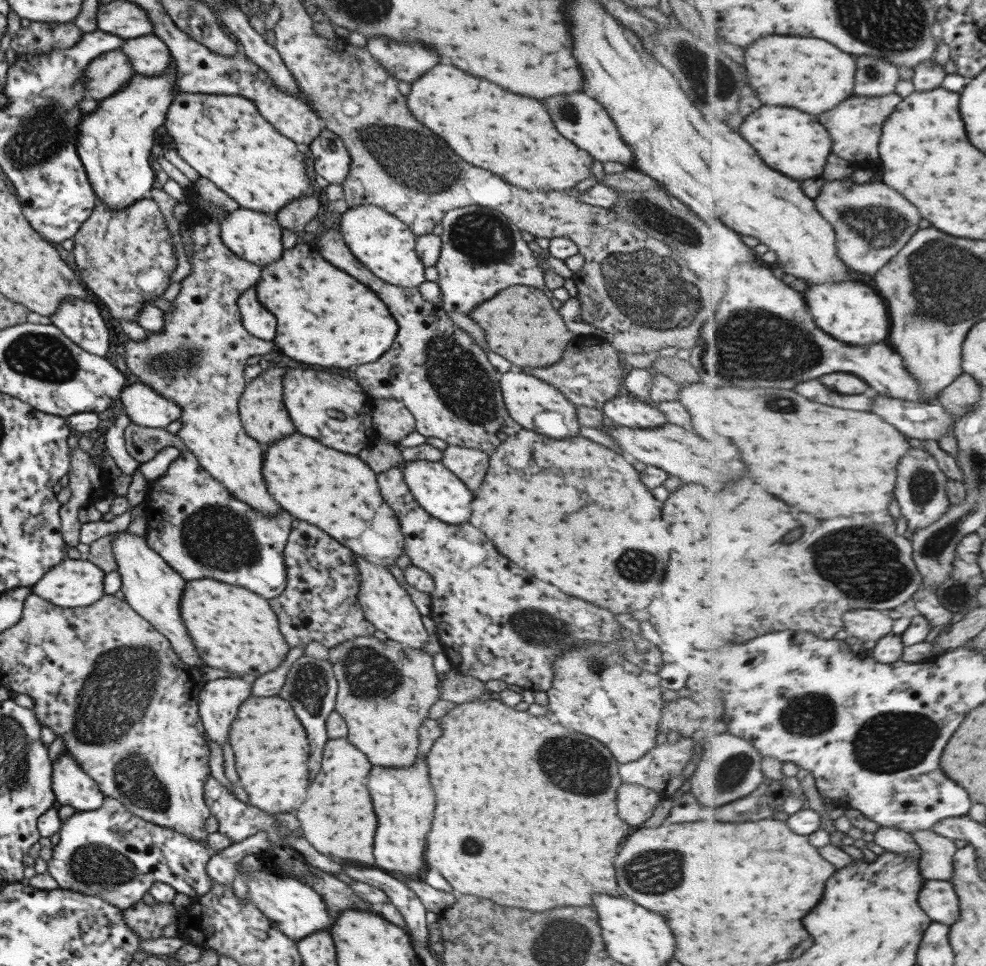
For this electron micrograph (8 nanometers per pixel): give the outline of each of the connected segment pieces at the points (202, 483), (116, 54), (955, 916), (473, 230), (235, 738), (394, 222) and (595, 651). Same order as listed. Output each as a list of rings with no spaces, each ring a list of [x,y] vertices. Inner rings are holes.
[[[188,449],[180,451],[166,473],[147,481],[143,502],[148,547],[160,554],[184,581],[216,578],[267,599],[286,589],[283,553],[290,537],[292,516],[284,510],[276,516],[262,516],[205,471]]]
[[[120,48],[92,59],[84,72],[83,86],[89,99],[101,101],[124,89],[134,75],[132,60]]]
[[[929,880],[920,897],[934,921],[953,925],[962,919],[962,899],[952,880]]]
[[[478,205],[453,208],[441,224],[441,253],[435,265],[439,272],[440,305],[446,313],[469,315],[478,304],[514,284],[544,288],[544,271],[535,252],[522,239],[516,223],[502,211]]]
[[[276,695],[250,698],[240,706],[230,728],[230,746],[236,754],[236,770],[250,803],[270,815],[296,810],[308,790],[308,736],[290,702]]]
[[[349,207],[340,218],[339,231],[352,254],[378,278],[402,288],[416,288],[425,281],[425,266],[415,251],[417,236],[382,207]]]
[[[592,643],[588,648],[574,652],[564,652],[564,656],[553,662],[554,680],[547,690],[548,709],[553,718],[560,724],[572,726],[576,732],[592,736],[610,748],[612,756],[622,764],[642,758],[655,746],[657,726],[662,716],[662,688],[659,676],[627,661],[620,654],[604,648],[601,644]]]

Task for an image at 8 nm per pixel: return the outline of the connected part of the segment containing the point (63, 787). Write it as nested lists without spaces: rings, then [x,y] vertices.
[[[66,751],[53,762],[51,785],[57,806],[93,811],[104,804],[105,797],[98,783]]]

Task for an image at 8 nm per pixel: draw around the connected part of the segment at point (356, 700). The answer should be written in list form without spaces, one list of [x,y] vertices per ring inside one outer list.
[[[358,637],[330,649],[329,656],[337,680],[335,711],[341,715],[348,727],[347,739],[361,750],[371,764],[376,766],[412,766],[419,754],[419,728],[428,716],[428,710],[439,699],[438,676],[434,660],[422,650],[406,648],[402,643],[372,637]]]

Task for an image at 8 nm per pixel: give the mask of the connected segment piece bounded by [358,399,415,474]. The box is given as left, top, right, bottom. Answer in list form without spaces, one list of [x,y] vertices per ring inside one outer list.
[[[373,399],[372,422],[376,438],[358,454],[376,474],[406,461],[398,442],[415,430],[414,415],[396,399]]]

